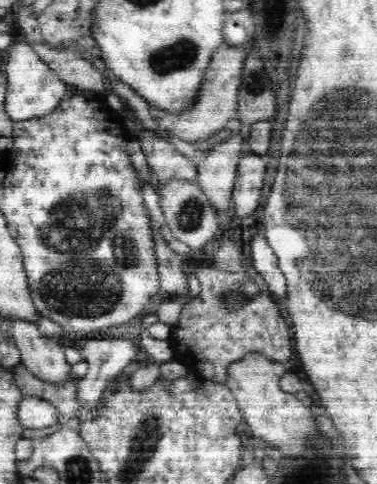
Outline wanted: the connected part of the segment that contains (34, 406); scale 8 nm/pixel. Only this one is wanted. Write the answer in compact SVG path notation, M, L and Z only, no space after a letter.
M23 396L17 407L21 426L26 429L40 429L57 423L60 417L56 408L36 396Z

